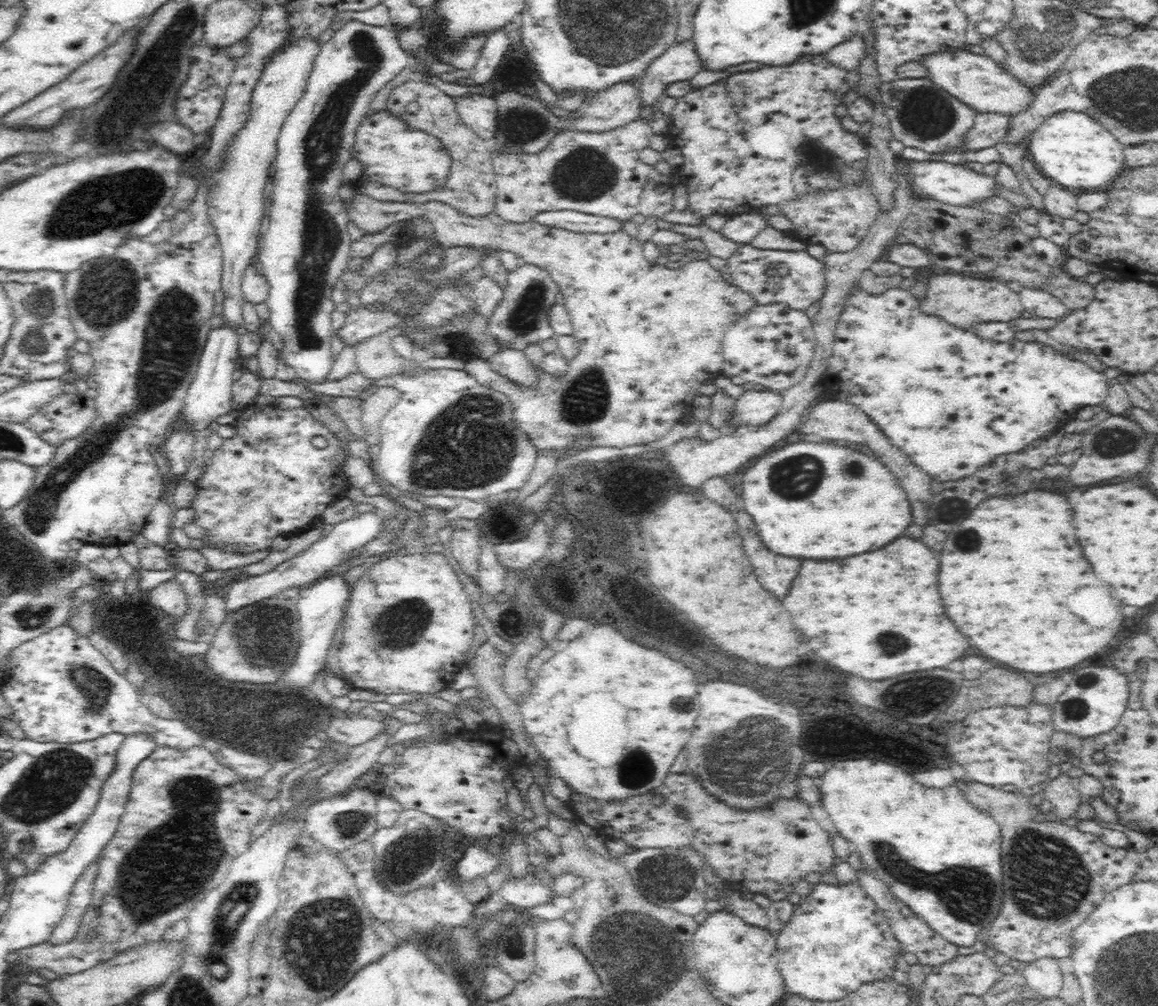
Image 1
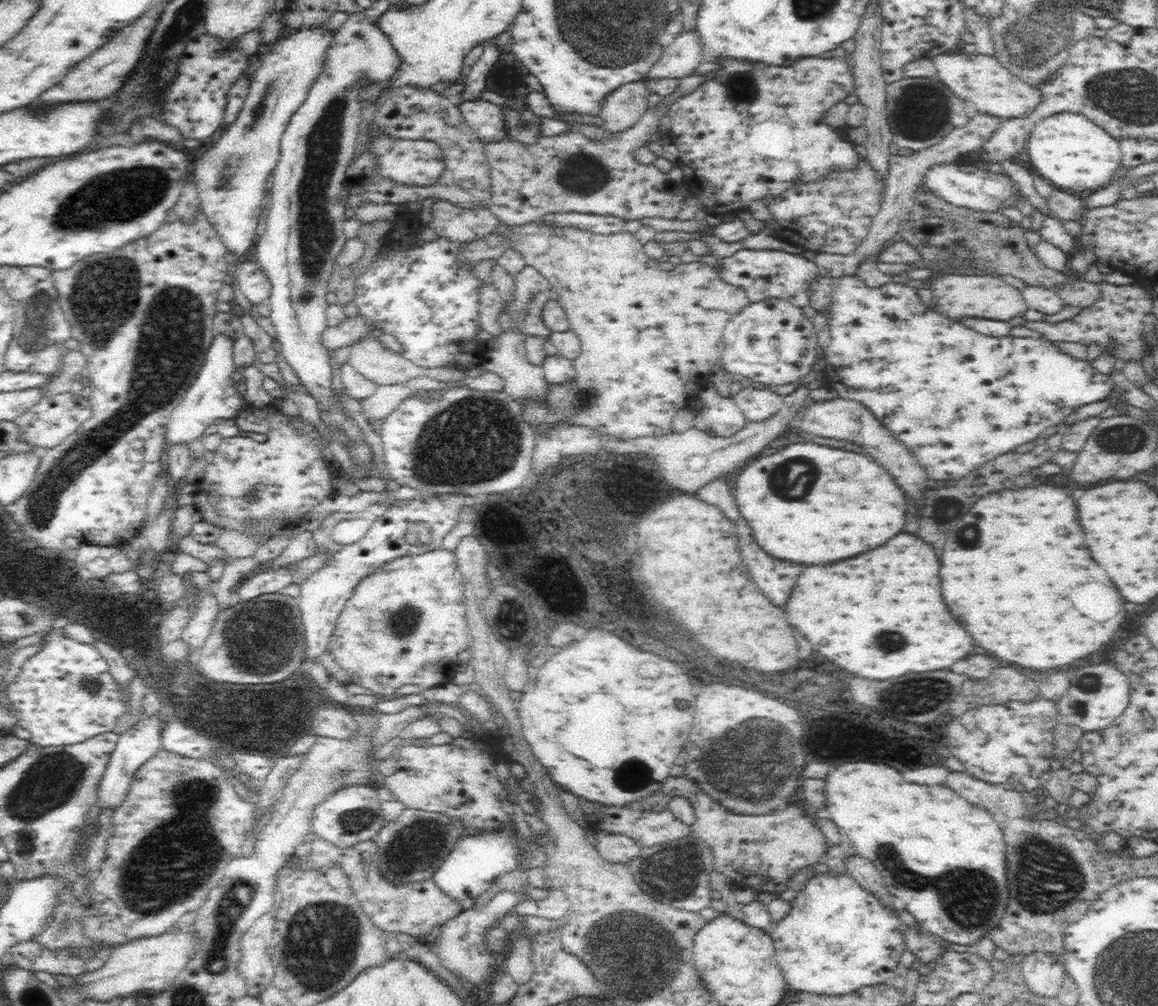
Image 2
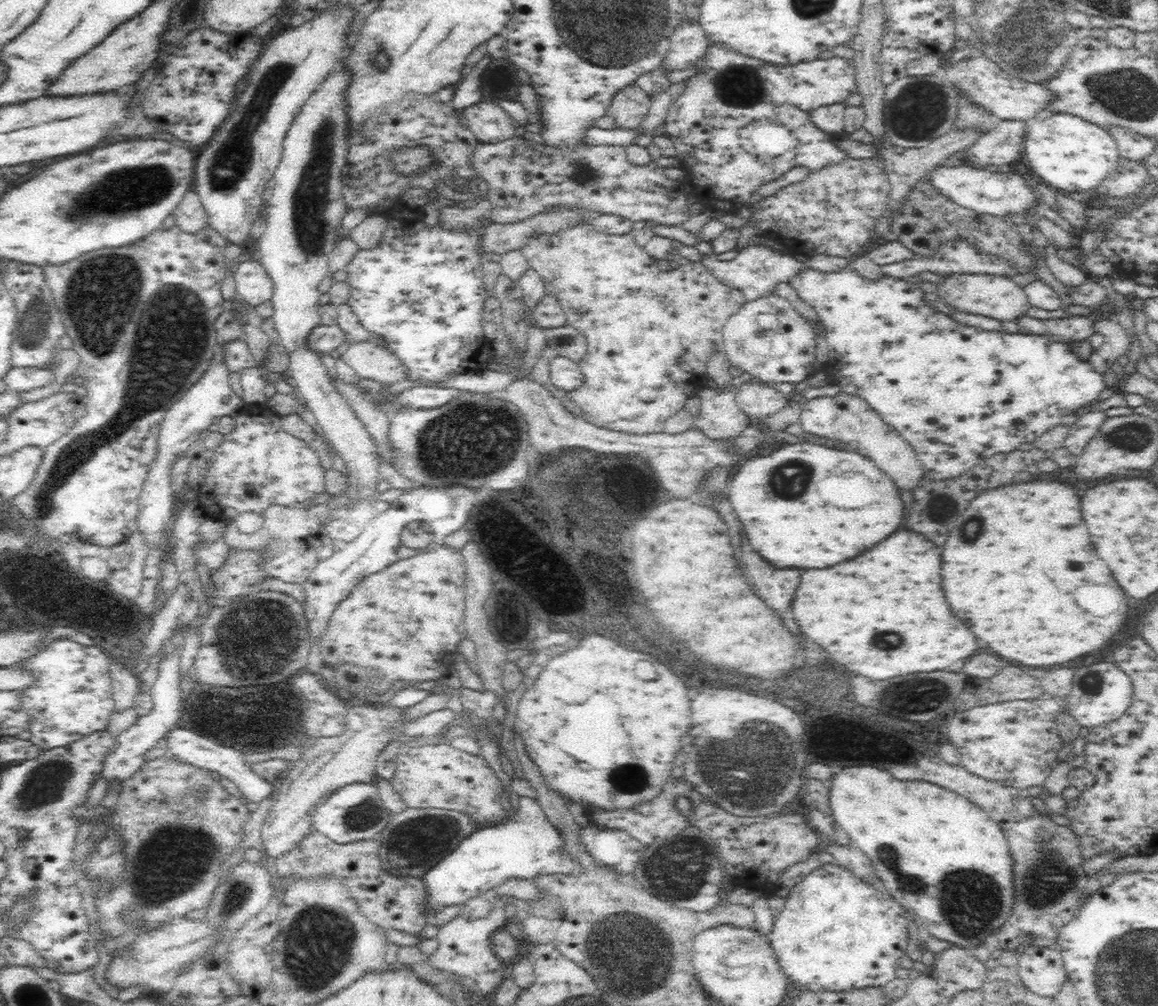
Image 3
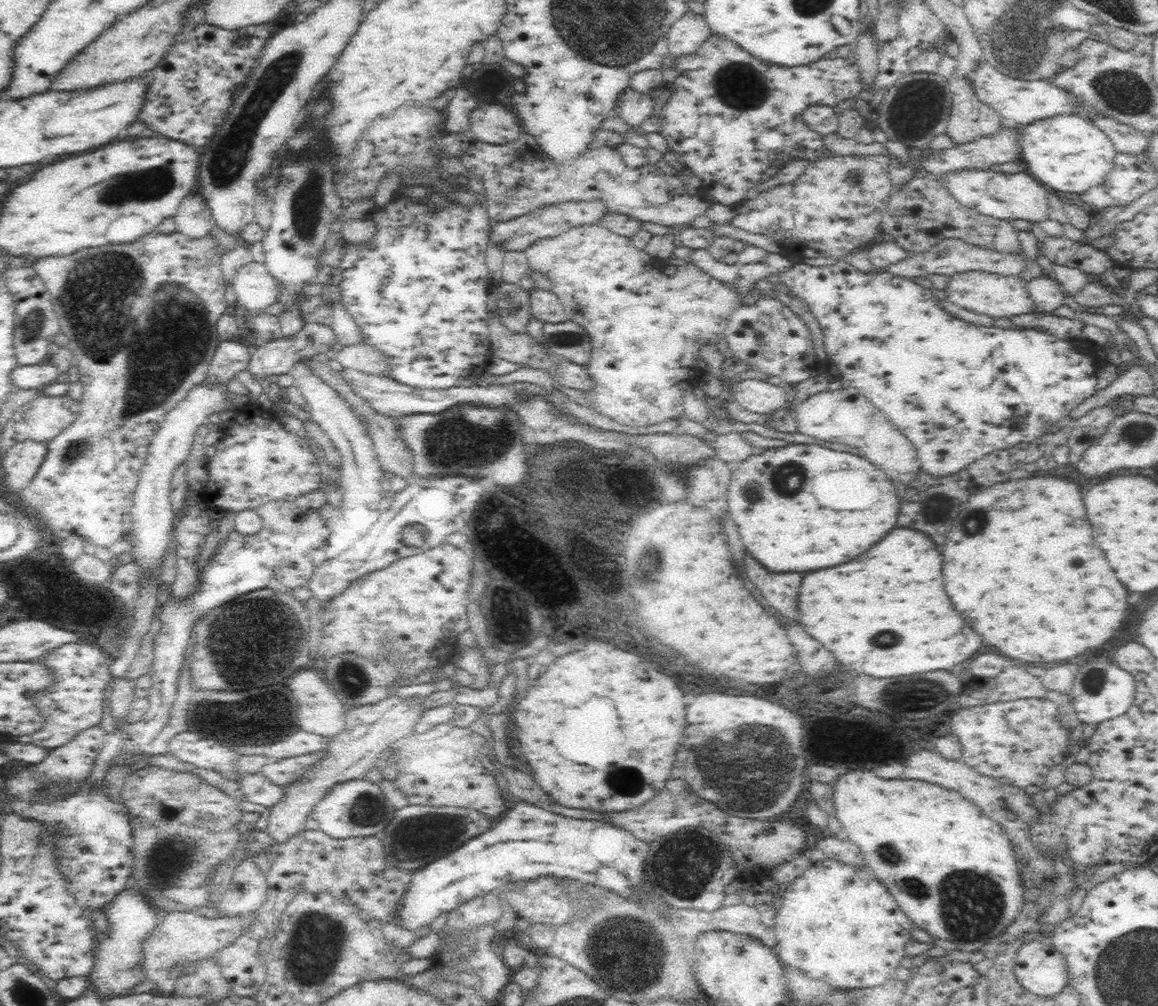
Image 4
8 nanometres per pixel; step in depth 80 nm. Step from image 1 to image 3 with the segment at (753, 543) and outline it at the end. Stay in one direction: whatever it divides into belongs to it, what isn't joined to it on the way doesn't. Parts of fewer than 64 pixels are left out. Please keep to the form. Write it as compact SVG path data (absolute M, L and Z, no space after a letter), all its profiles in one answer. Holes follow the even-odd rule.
M746 542L742 544L742 562L746 578L754 586L756 594L764 598L770 608L786 612L792 606L792 598L804 570L776 570L766 560L762 560Z

